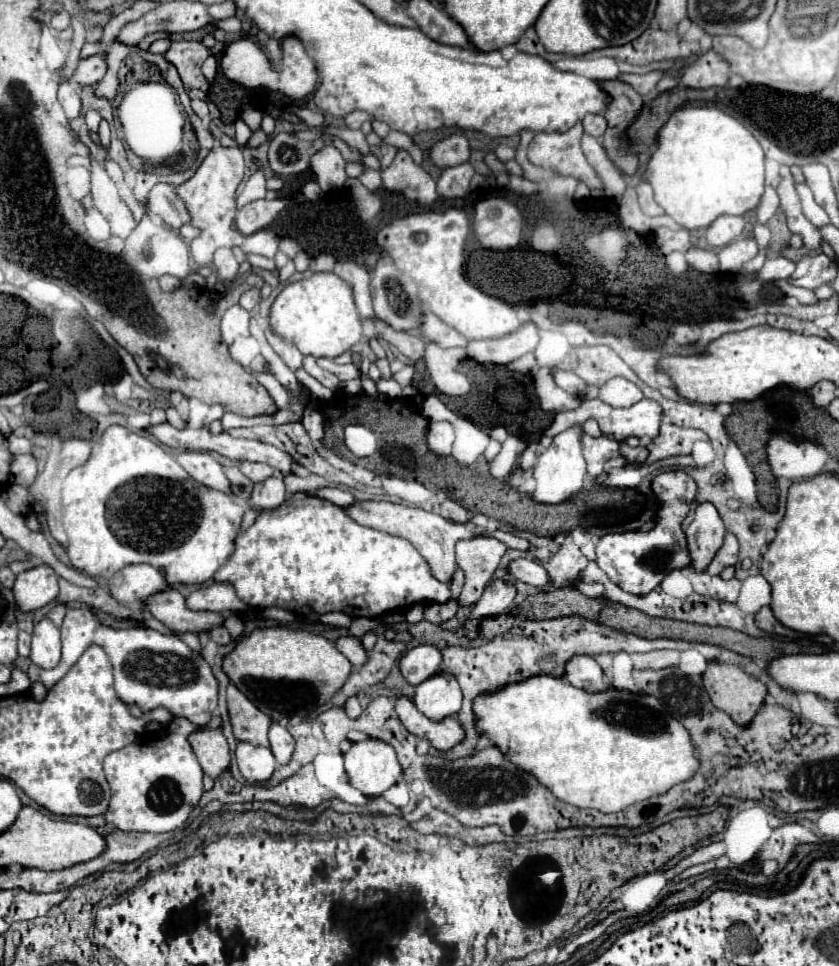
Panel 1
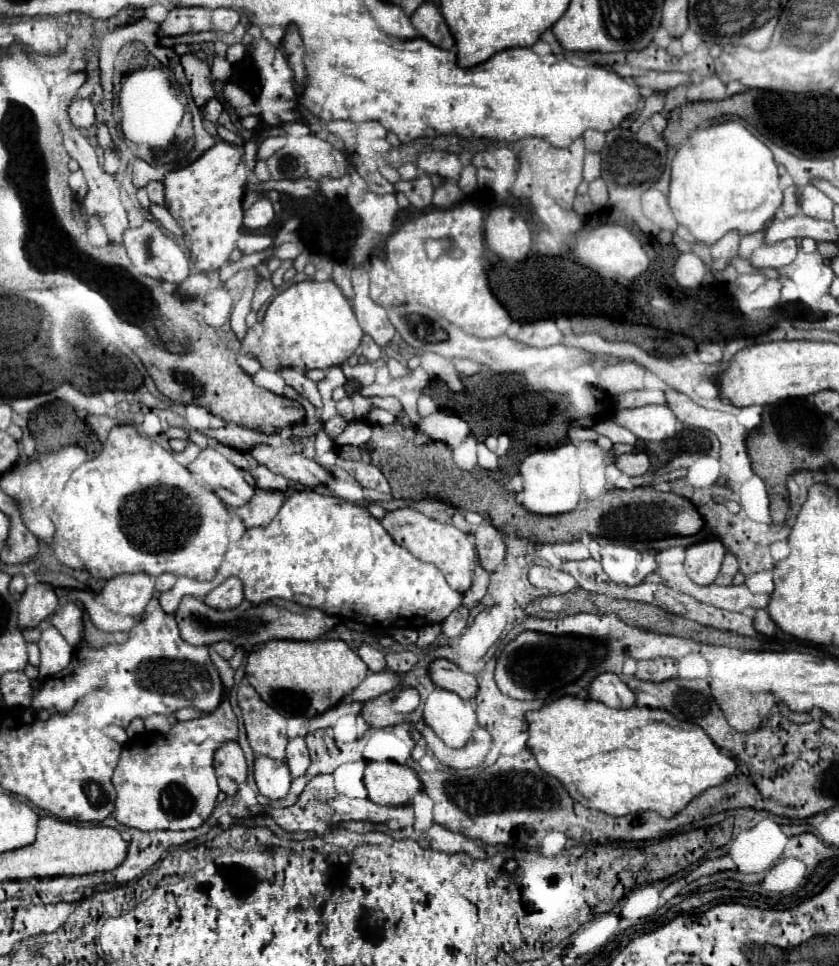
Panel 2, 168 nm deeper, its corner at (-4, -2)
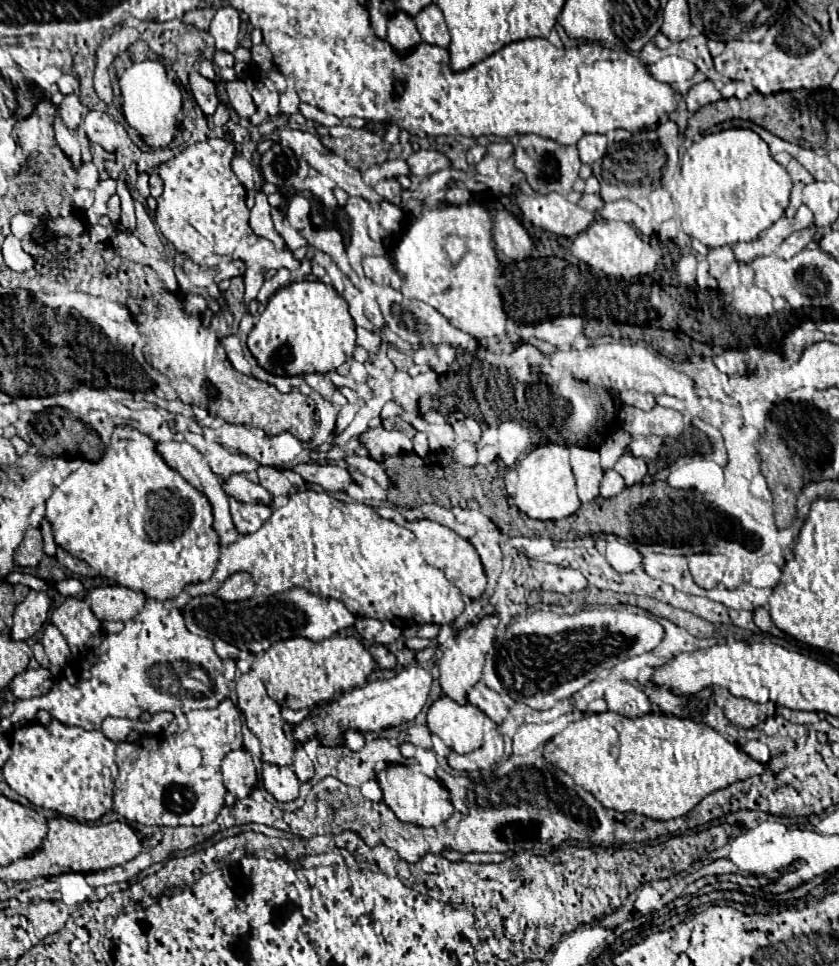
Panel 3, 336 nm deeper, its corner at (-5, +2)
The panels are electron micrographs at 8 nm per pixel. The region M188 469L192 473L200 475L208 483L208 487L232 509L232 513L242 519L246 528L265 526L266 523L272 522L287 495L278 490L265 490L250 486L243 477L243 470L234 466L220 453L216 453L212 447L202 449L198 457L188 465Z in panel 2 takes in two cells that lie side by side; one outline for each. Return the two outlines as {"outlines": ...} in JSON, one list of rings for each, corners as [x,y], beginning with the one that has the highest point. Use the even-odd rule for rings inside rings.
{"outlines":[[[[212,447],[202,449],[198,457],[188,465],[188,469],[200,475],[208,483],[208,487],[231,509],[244,505],[255,493],[255,486],[250,486],[245,481],[243,470],[216,453]]],[[[255,488],[252,498],[244,505],[233,508],[232,513],[242,519],[246,528],[265,526],[276,517],[286,495],[278,490]]]]}

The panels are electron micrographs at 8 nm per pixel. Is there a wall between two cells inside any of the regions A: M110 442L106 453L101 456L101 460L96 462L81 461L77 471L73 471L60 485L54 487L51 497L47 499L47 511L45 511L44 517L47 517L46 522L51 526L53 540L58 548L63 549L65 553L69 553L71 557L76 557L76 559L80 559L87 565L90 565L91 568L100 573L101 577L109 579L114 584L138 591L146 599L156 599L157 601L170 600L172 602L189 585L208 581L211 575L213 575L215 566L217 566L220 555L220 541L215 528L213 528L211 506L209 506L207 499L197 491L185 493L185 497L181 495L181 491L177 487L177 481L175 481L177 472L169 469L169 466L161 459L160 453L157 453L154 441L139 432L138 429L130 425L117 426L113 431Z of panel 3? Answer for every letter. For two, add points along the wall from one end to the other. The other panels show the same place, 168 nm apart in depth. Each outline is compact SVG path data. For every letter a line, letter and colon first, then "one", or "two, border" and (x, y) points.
A: one

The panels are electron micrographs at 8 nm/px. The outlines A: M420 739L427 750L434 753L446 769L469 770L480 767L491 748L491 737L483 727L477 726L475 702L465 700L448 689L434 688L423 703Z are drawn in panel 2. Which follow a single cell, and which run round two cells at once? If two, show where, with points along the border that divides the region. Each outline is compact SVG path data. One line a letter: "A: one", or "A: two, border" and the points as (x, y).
A: two, border (422, 724), (427, 724), (449, 747), (463, 745), (477, 726)

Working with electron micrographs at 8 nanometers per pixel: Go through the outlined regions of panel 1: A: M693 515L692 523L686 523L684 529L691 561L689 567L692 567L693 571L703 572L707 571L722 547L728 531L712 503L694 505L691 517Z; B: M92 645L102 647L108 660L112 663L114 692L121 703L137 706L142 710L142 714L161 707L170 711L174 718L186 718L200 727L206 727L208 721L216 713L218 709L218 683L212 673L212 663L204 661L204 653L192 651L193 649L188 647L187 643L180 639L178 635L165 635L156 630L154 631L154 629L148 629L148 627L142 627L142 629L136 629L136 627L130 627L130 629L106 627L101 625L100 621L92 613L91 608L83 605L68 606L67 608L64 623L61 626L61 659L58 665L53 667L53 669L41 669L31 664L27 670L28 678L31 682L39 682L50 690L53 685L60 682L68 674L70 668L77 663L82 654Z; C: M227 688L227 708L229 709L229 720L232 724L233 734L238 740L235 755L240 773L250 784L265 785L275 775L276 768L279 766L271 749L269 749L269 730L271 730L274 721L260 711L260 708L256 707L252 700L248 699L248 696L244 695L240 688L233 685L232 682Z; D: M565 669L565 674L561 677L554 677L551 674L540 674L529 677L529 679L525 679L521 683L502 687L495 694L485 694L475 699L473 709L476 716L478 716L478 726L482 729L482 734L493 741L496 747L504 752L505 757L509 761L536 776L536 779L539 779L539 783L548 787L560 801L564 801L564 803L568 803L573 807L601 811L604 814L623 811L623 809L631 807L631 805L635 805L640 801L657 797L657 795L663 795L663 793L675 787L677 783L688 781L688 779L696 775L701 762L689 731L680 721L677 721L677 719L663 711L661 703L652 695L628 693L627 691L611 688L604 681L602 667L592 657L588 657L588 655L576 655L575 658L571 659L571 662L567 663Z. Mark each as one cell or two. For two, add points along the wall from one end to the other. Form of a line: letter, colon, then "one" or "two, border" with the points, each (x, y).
A: one
B: one
C: two, border (238, 742), (246, 741), (268, 747)
D: two, border (562, 677), (574, 686), (585, 689), (590, 693), (599, 693), (610, 688)

